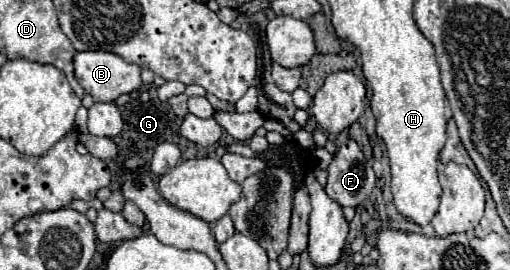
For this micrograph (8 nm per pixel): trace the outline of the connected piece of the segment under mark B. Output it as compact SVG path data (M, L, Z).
M89 50L75 54L75 78L95 102L115 102L121 94L129 94L141 86L141 68L125 62L121 56L103 50Z

